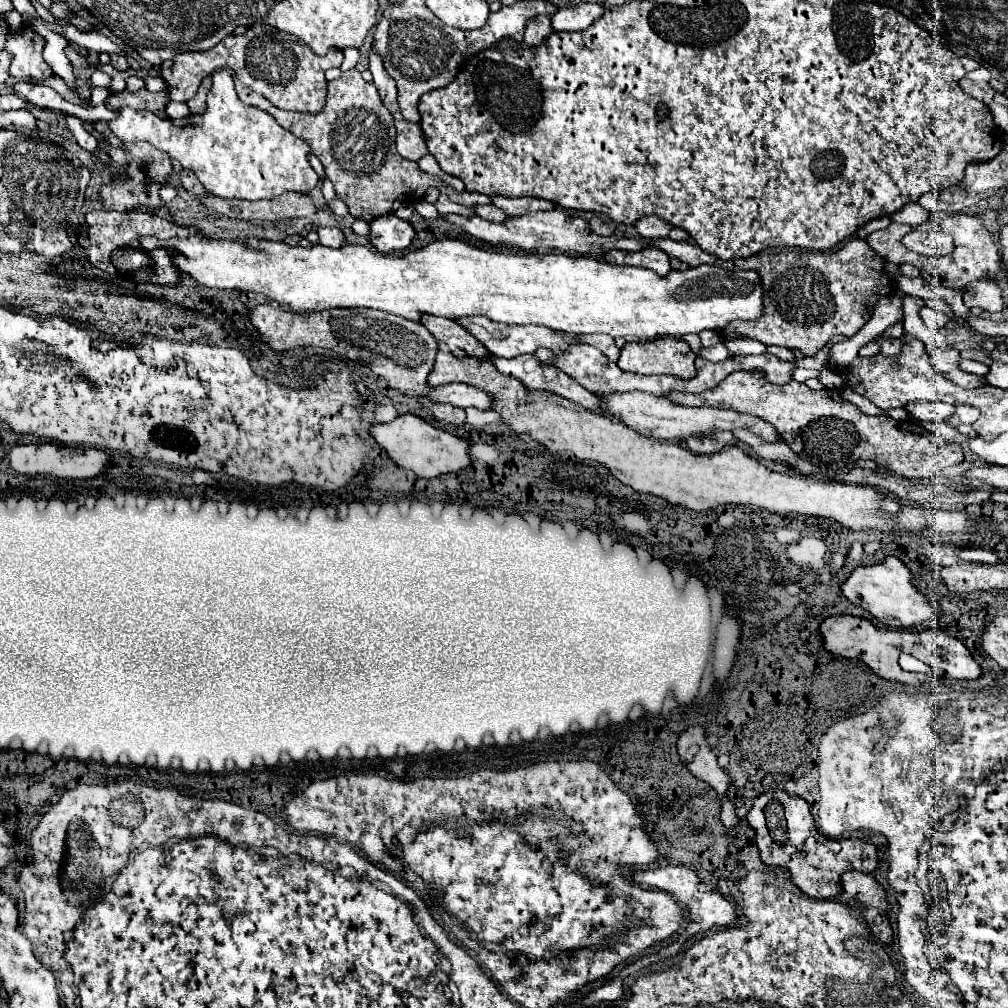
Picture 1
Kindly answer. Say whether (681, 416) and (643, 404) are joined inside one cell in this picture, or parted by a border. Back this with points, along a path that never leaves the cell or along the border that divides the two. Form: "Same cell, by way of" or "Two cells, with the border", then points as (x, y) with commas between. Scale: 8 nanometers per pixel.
Same cell, by way of (661, 412)

